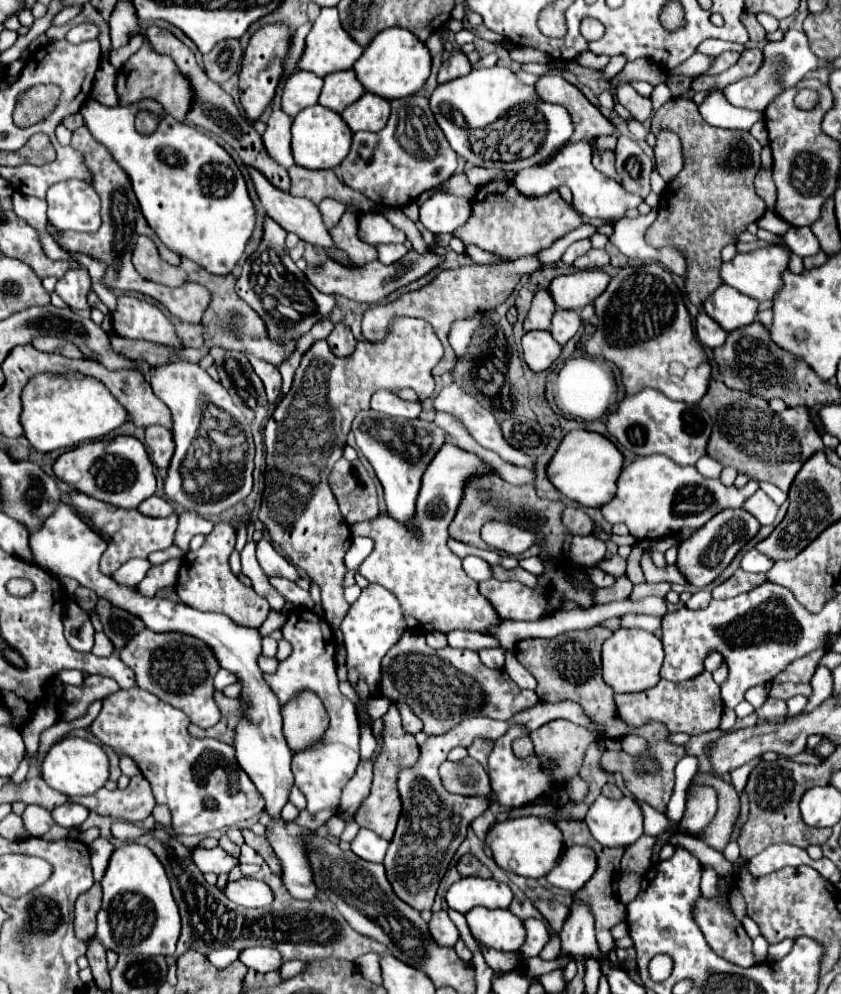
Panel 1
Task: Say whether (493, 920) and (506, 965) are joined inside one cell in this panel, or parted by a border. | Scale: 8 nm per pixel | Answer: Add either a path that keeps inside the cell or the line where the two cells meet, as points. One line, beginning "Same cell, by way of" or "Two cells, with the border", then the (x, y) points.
Two cells, with the border (481, 948), (492, 948), (498, 951), (505, 952), (519, 952)

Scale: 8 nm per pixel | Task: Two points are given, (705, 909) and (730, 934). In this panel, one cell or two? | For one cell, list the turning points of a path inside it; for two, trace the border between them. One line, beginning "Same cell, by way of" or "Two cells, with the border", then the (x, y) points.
Same cell, by way of (717, 919)

